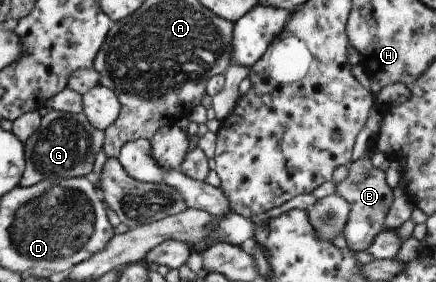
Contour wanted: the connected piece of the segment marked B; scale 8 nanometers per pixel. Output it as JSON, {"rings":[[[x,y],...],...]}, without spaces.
{"rings":[[[363,155],[349,162],[347,176],[335,184],[335,194],[349,205],[346,223],[341,230],[346,246],[354,252],[368,250],[371,241],[384,228],[384,216],[394,199],[391,194],[392,188],[385,182],[384,172],[373,167],[369,160],[369,155]]]}

